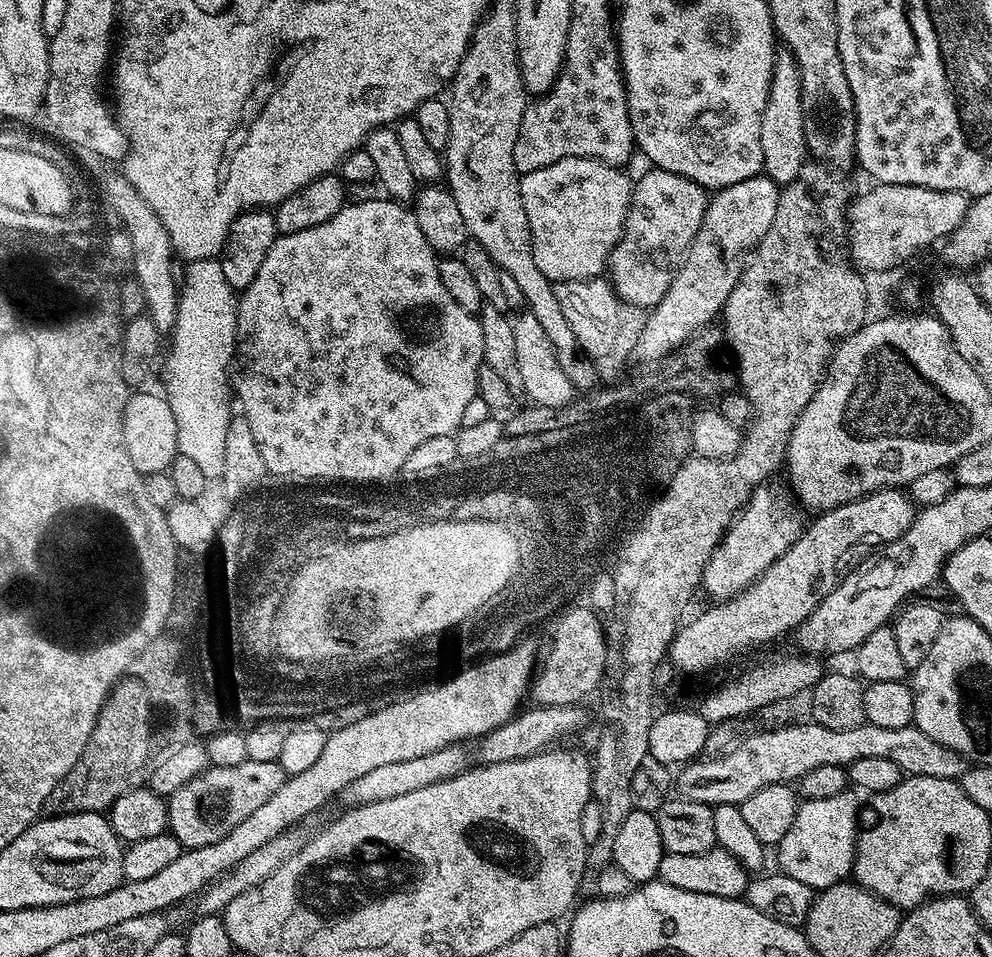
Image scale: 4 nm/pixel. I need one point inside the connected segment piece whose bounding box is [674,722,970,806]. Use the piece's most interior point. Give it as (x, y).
(784, 755)

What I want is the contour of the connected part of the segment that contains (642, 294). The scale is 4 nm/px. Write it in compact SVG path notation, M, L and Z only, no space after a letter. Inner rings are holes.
M655 166L649 167L647 170L649 172L641 180L635 181L632 201L624 223L624 233L614 246L606 269L616 295L625 303L643 310L651 310L655 304L662 302L666 290L670 290L670 282L676 277L680 263L684 261L685 254L690 250L690 246L702 226L702 218L706 214L710 199L706 189L698 186L698 182L694 182L690 178L670 174Z

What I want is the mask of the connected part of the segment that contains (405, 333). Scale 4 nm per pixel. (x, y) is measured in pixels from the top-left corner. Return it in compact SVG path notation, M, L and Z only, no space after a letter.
M367 198L367 199L366 199L366 200L364 200L364 201L362 201L362 202L358 202L358 203L357 203L357 204L352 204L352 203L349 203L349 202L348 202L348 203L345 203L345 205L344 205L344 208L343 208L343 209L342 209L342 211L341 211L341 212L339 212L339 213L338 213L338 214L334 214L334 218L330 218L330 222L322 222L322 226L310 226L310 230L298 230L298 234L286 234L286 235L285 235L285 236L282 236L282 235L277 235L277 238L276 238L276 241L275 241L275 242L274 242L274 246L270 246L270 251L268 251L268 252L267 252L267 254L266 254L266 258L265 258L265 260L264 260L264 261L263 261L263 262L262 262L262 266L261 266L261 268L259 268L259 269L258 269L258 274L257 274L257 276L256 276L256 277L255 277L255 278L254 278L254 282L250 282L250 286L249 286L249 287L248 287L248 288L245 288L245 289L243 289L243 291L241 291L241 292L240 292L240 293L239 293L239 296L238 296L238 303L237 303L237 306L236 306L236 354L235 354L235 357L234 357L234 363L233 363L233 364L232 364L232 365L231 365L231 368L230 368L230 388L231 388L231 391L232 391L232 392L233 392L233 393L234 393L234 396L235 396L235 399L236 399L236 400L237 400L237 401L238 401L238 404L239 404L239 400L238 400L238 399L240 399L240 404L241 404L241 406L242 406L242 407L244 407L244 408L241 408L241 409L242 409L242 415L243 415L243 416L245 416L245 418L247 418L247 420L248 420L248 421L249 421L249 422L250 422L250 431L251 431L251 432L253 432L253 434L254 434L254 442L258 442L258 454L262 454L262 462L263 462L263 463L264 463L264 471L265 471L265 473L268 473L268 474L271 474L271 475L272 475L272 472L273 472L273 474L274 474L274 475L276 475L276 476L281 476L281 478L282 478L282 479L284 479L284 480L376 480L376 481L372 481L372 482L388 482L388 479L390 479L390 478L391 478L391 476L393 476L393 477L395 477L395 476L396 476L396 475L397 475L397 473L399 473L399 471L400 471L400 467L401 467L401 466L402 466L402 462L406 462L406 457L407 457L407 456L409 456L409 454L410 454L410 453L412 453L412 452L413 452L413 451L414 451L414 450L415 450L415 449L416 449L416 448L417 448L417 446L418 446L418 445L419 445L419 444L420 444L420 443L421 443L421 442L427 442L427 440L429 440L429 438L438 438L438 437L439 437L439 436L450 436L450 435L453 435L453 433L455 433L455 432L456 432L456 431L457 431L457 429L459 429L459 428L460 428L460 423L461 423L461 422L462 422L462 414L463 414L463 413L464 413L464 412L465 412L465 410L466 410L466 405L467 405L467 404L468 404L468 403L469 403L469 402L470 402L470 398L474 398L474 397L475 397L475 396L477 396L477 395L476 395L476 387L477 387L477 386L478 386L478 370L479 370L479 369L480 369L480 365L481 365L481 364L483 364L483 363L484 363L484 355L483 355L483 354L482 354L482 326L481 326L481 325L480 325L480 321L479 321L479 319L477 319L477 317L476 317L476 316L475 316L475 315L473 315L473 313L471 313L471 312L467 312L467 311L466 311L466 310L462 310L462 306L458 306L458 302L454 302L454 297L452 297L452 296L451 296L451 295L450 295L450 293L449 293L449 292L447 292L447 290L446 290L446 286L442 286L442 278L441 278L441 277L440 277L440 275L439 275L439 274L438 274L438 255L437 255L437 252L435 252L435 250L433 250L433 249L432 249L432 248L431 248L431 246L430 246L430 244L429 244L429 242L428 242L428 241L427 241L427 240L426 240L426 237L425 237L425 235L424 235L424 234L422 234L422 229L421 229L421 227L420 227L420 226L418 226L418 222L417 222L417 221L416 221L416 213L415 213L415 212L414 212L414 211L413 211L413 209L412 209L412 208L411 208L411 207L408 207L408 206L405 206L405 205L404 205L404 204L403 204L403 203L401 203L401 201L399 201L399 200L393 200L393 199L391 199L391 198L383 198L383 199L384 199L384 200L380 200L380 199L381 199L381 198Z

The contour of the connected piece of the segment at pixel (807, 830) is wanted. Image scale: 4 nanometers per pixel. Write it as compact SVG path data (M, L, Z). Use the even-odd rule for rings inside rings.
M845 790L834 798L804 800L797 807L794 826L786 830L786 838L775 845L779 871L785 872L797 882L806 882L814 890L823 890L843 884L852 876L852 863L856 857L858 835L857 793Z

